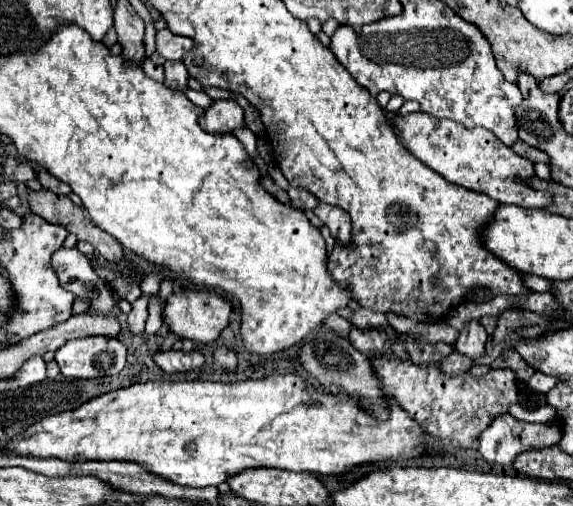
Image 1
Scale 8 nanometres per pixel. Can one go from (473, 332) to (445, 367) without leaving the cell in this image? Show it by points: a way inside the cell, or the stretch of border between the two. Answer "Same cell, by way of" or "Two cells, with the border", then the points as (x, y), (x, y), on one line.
Two cells, with the border (454, 349), (458, 350), (460, 353), (462, 353), (462, 355), (466, 355), (466, 357), (469, 357), (471, 359), (471, 362), (474, 362), (476, 365)

